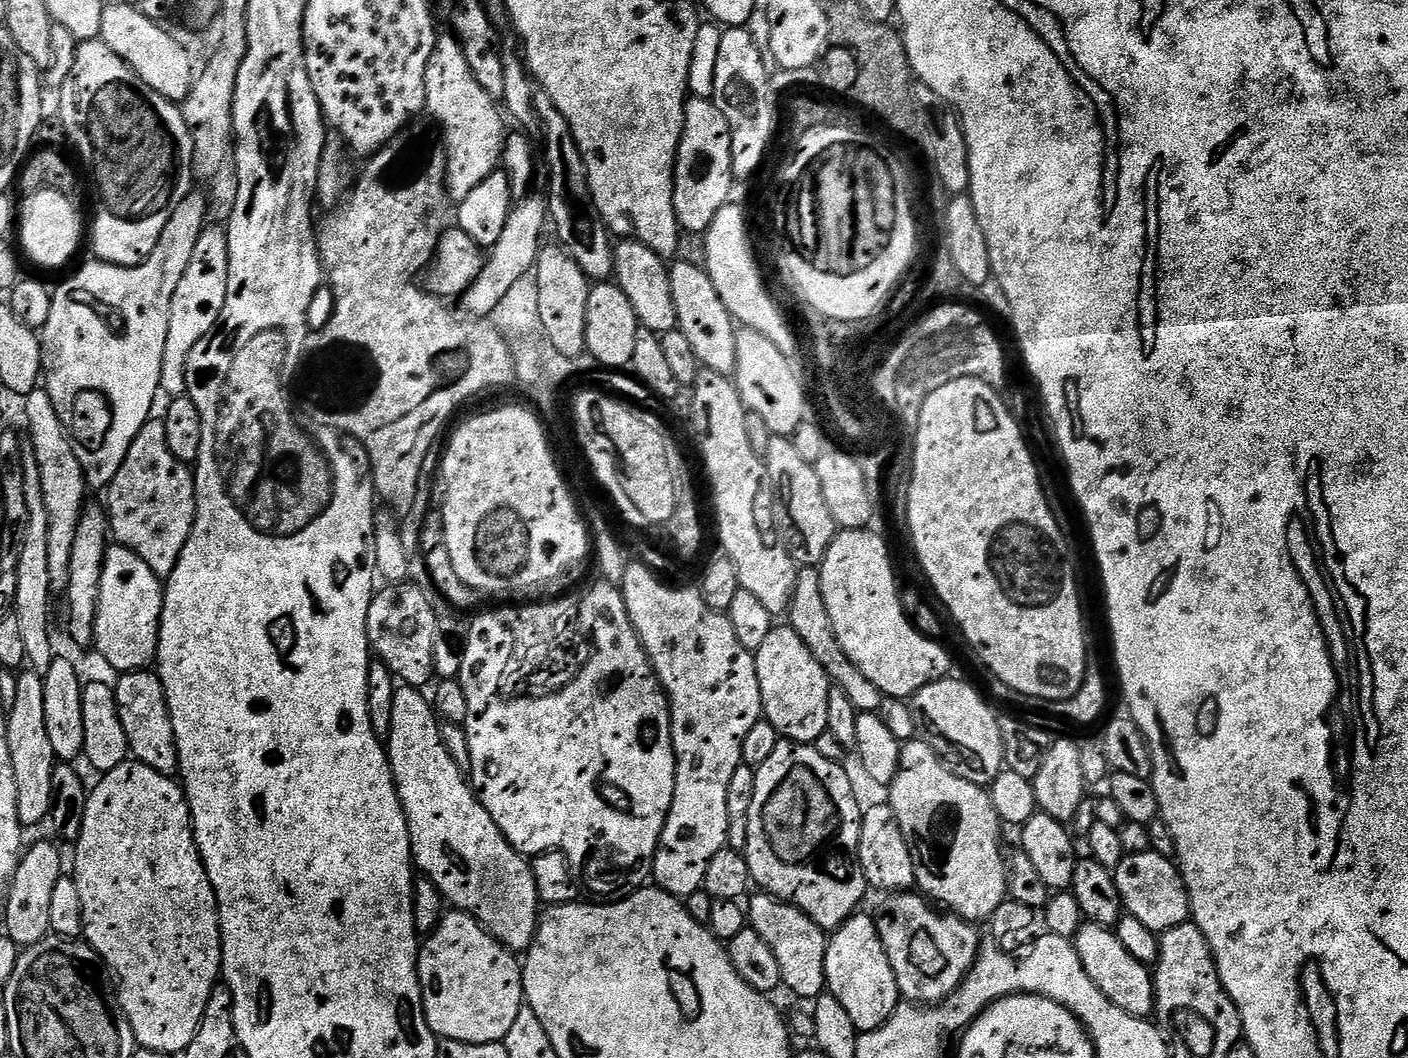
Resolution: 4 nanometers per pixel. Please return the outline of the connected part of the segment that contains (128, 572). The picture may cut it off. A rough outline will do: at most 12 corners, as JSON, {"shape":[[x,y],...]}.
{"shape":[[104,555],[94,652],[117,673],[155,661],[161,577]]}

